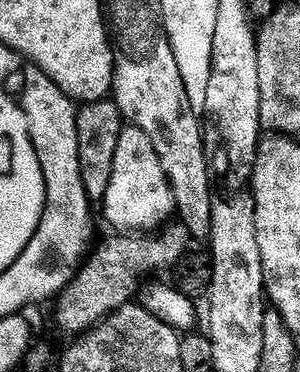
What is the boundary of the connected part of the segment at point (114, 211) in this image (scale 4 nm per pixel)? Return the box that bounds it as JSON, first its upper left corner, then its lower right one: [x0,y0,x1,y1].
[104,126,175,234]

